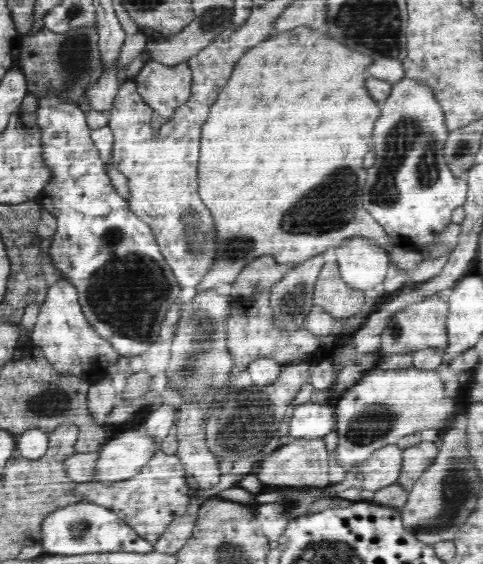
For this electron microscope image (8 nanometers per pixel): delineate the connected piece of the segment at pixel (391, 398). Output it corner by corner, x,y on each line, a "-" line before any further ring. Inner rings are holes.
374,367
362,375
362,379
347,389
336,400
335,425
338,446
334,449
334,461
342,469
352,469
366,462
378,449
398,444
406,435
423,429
437,429
449,425
456,415
456,405
444,393
444,383
437,369
378,369

